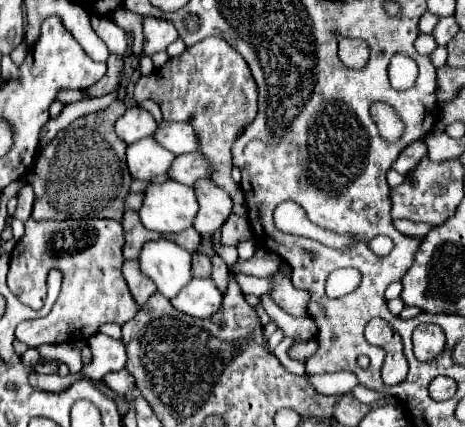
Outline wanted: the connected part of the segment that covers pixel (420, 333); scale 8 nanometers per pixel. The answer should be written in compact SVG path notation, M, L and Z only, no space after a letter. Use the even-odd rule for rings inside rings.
M417 325L413 331L413 351L421 361L435 359L445 347L445 333L439 325Z

